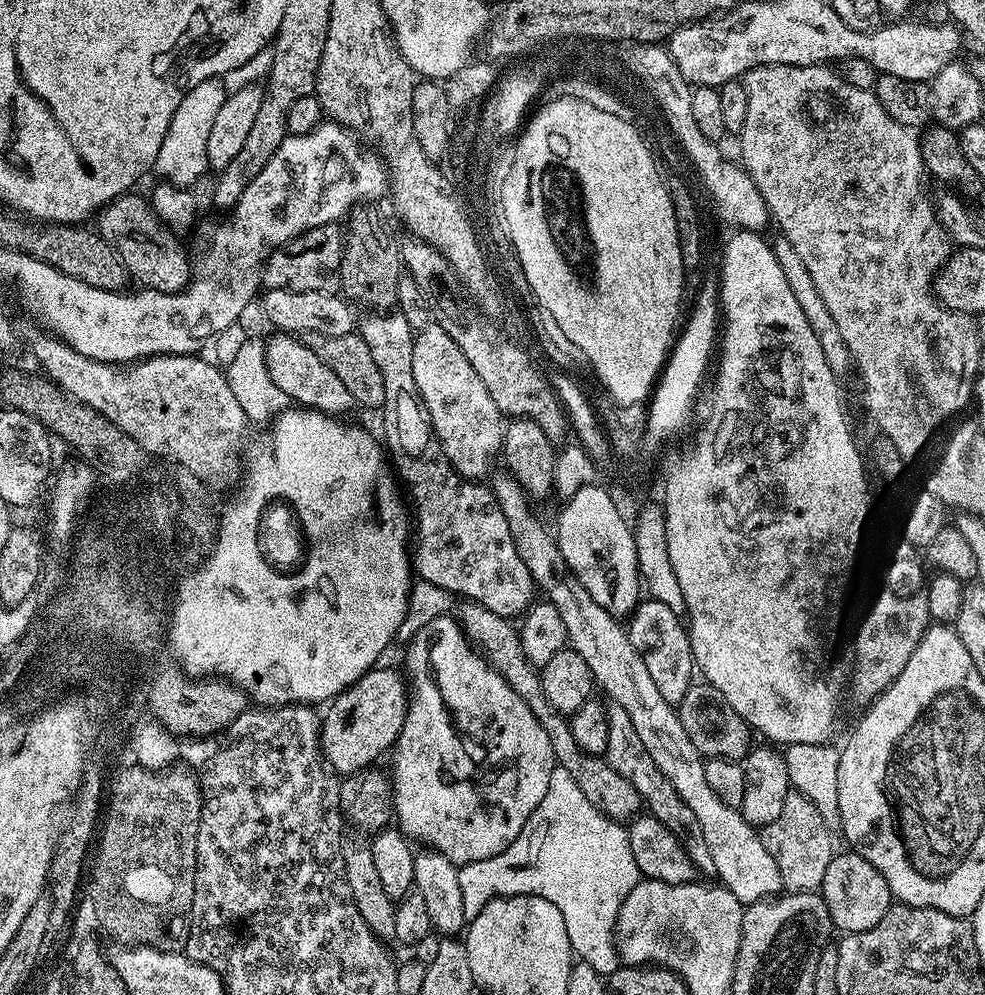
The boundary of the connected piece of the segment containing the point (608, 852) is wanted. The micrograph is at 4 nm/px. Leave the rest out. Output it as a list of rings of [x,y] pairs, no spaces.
[[[558,766],[553,770],[546,798],[530,814],[526,831],[498,857],[498,864],[504,875],[501,884],[472,884],[473,869],[459,869],[465,921],[471,922],[493,898],[523,896],[524,890],[510,888],[512,884],[568,884],[572,902],[568,908],[576,908],[578,902],[582,906],[580,928],[568,935],[573,953],[605,978],[621,967],[614,939],[616,919],[622,902],[642,877],[630,850],[627,827],[591,805],[569,772]]]

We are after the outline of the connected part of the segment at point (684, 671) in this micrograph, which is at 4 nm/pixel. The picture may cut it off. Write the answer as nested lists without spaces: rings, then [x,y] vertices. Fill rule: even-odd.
[[[644,598],[631,612],[626,627],[634,650],[638,650],[642,662],[646,662],[646,671],[662,698],[666,698],[668,704],[679,706],[682,698],[686,698],[686,690],[694,683],[692,647],[685,621],[665,603]]]

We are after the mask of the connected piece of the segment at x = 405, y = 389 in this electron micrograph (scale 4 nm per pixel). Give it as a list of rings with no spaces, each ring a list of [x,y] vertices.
[[[399,310],[370,315],[374,316],[359,321],[358,334],[370,346],[370,355],[382,370],[382,382],[386,382],[382,440],[391,467],[398,473],[414,509],[415,575],[461,597],[477,600],[500,617],[517,619],[533,603],[534,585],[512,541],[506,514],[502,514],[502,506],[498,506],[487,483],[464,479],[443,452],[414,382],[413,325]]]

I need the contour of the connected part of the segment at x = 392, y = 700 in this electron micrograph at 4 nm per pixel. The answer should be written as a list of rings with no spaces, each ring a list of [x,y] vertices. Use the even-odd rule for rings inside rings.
[[[377,666],[359,681],[340,693],[327,705],[328,713],[323,713],[320,722],[320,751],[331,771],[341,777],[351,776],[354,772],[363,772],[365,768],[375,765],[380,755],[387,753],[395,745],[408,713],[410,689],[404,685],[405,677],[392,668]]]

